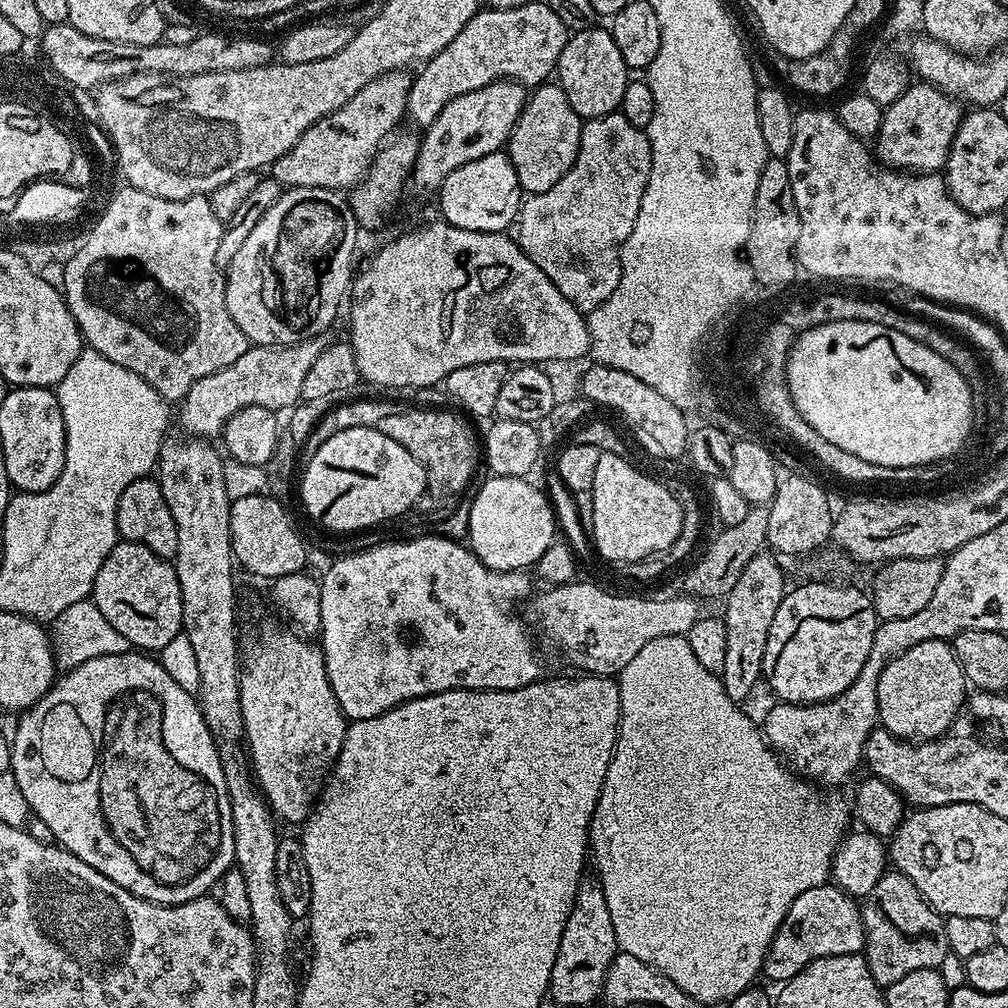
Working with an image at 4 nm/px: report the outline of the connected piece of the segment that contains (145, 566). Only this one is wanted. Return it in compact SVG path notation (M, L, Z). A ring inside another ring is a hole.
M117 542L110 550L110 554L102 562L102 570L98 570L98 578L92 587L91 601L102 610L106 622L128 640L133 649L143 650L148 654L159 653L161 648L170 642L170 638L181 635L182 622L182 590L178 586L176 569L168 564L158 553L146 544L131 542Z

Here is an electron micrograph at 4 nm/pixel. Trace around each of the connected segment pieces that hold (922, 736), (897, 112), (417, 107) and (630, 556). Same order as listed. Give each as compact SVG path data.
M923 640L918 646L910 646L902 654L898 654L882 670L878 678L878 720L883 731L899 740L919 742L937 740L948 731L948 727L956 721L966 699L966 681L964 671L954 654L951 643L947 640Z
M916 82L905 88L893 104L883 109L880 117L880 130L874 137L874 143L880 147L879 159L893 170L907 170L912 174L939 173L948 161L948 151L962 119L960 108L961 101L947 96L932 84Z
M530 2L526 6L517 8L488 8L477 12L470 22L462 30L458 30L458 38L454 42L446 45L439 54L432 57L419 69L420 73L415 73L412 81L412 89L408 92L408 108L406 111L407 119L413 120L419 126L427 126L438 118L442 106L458 94L470 94L470 90L482 90L490 82L499 80L517 80L525 86L539 86L549 79L556 71L556 63L562 54L569 38L569 30L554 14L554 10L547 2Z
M601 452L598 466L595 467L594 484L592 490L593 502L593 530L590 539L596 543L596 548L608 560L616 564L633 566L648 557L654 557L667 550L679 536L682 530L685 511L675 500L671 487L667 483L659 484L652 476L639 472L631 464L628 456Z

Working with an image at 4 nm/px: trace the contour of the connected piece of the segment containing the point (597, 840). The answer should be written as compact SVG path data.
M687 635L663 636L662 638L654 638L652 642L646 642L646 646L642 646L642 650L638 650L638 654L634 654L634 658L620 672L618 683L620 685L620 728L616 732L616 749L610 758L608 769L604 775L598 806L592 815L590 829L590 852L593 857L596 855L596 868L600 871L598 879L602 890L606 894L606 906L610 910L610 918L614 922L616 942L619 951L634 954L634 958L642 958L642 962L646 962L652 968L656 968L662 974L666 974L666 978L670 978L670 982L674 982L674 986L678 986L678 990L690 994L690 998L694 998L702 1006L720 1003L720 1005L723 1005L757 983L756 975L758 977L761 975L764 967L764 956L768 953L769 946L772 945L772 939L778 930L778 926L782 926L782 918L786 918L786 910L790 910L790 906L794 906L794 898L799 898L801 894L806 894L806 890L814 890L814 886L829 883L832 874L832 859L836 857L836 845L844 839L850 828L850 825L848 825L850 804L849 801L847 804L846 801L839 800L836 796L830 797L829 800L823 800L815 792L817 789L807 779L801 778L795 771L790 770L789 765L781 759L775 748L766 746L763 731L758 727L757 721L755 724L754 721L748 720L747 714L743 712L745 709L737 706L730 698L730 694L726 694L723 679L717 673L706 670L706 666L702 666L702 662L698 662L698 658L694 658L694 650L690 650Z

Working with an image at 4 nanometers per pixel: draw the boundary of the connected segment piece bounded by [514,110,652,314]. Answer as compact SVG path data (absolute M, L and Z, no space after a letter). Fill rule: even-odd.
M617 110L605 116L596 116L593 120L584 120L580 125L580 145L574 166L570 166L570 170L566 170L566 174L562 178L558 178L558 182L554 182L554 186L550 186L550 190L529 195L523 201L519 217L514 224L516 243L530 258L530 262L534 262L534 266L538 266L538 270L542 270L542 274L546 274L546 278L550 278L550 282L554 282L554 286L558 286L558 290L563 296L580 309L581 313L593 312L602 302L606 302L606 298L610 298L610 294L614 294L614 290L618 286L620 281L620 246L634 230L634 222L638 218L638 210L642 206L642 194L646 194L646 182L650 178L651 165L652 151L647 131L634 126L634 122L629 122Z

